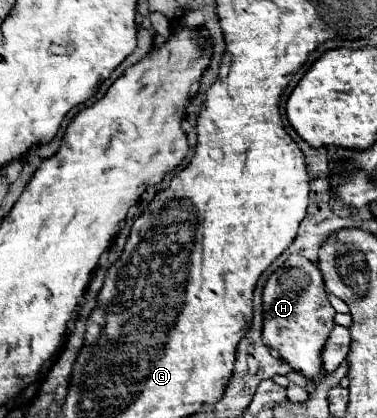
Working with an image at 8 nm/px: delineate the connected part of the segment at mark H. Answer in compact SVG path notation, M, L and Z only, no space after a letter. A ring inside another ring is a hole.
M291 255L285 265L271 273L263 287L263 343L275 349L289 367L305 379L323 375L323 347L335 327L335 309L327 301L319 267L301 255Z

